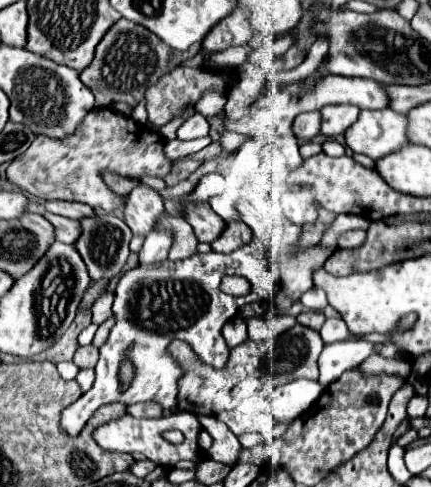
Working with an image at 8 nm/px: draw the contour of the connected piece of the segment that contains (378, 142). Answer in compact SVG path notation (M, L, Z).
M393 109L361 111L359 121L345 131L345 143L353 153L381 159L407 145L407 117Z

